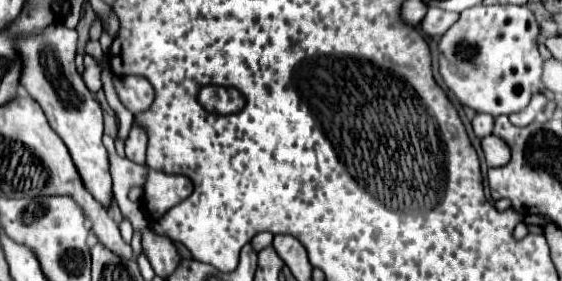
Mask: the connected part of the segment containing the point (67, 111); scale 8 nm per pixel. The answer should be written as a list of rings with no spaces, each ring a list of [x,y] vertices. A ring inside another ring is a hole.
[[[63,23],[53,25],[45,37],[37,37],[37,41],[29,41],[25,45],[25,77],[21,77],[21,85],[25,91],[41,105],[45,111],[49,125],[67,145],[77,171],[81,173],[85,185],[97,201],[109,205],[111,201],[111,175],[109,175],[109,161],[107,149],[103,147],[103,113],[99,103],[95,101],[93,93],[85,87],[83,79],[75,69],[75,55],[77,55],[77,31],[67,29]]]

